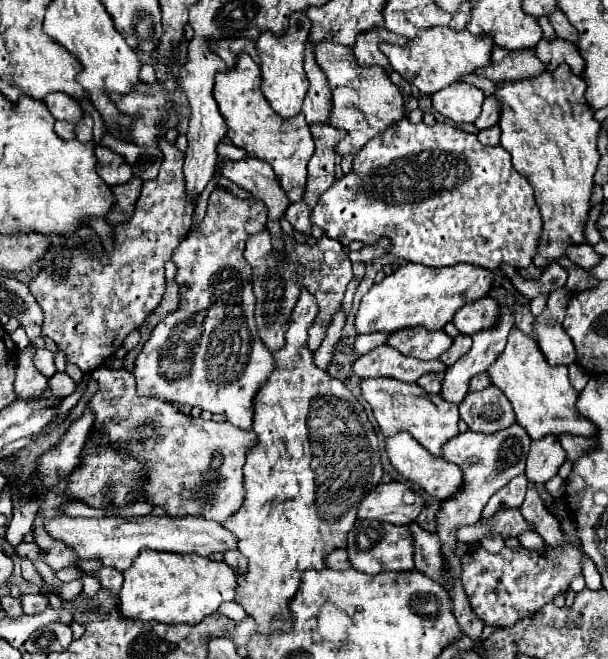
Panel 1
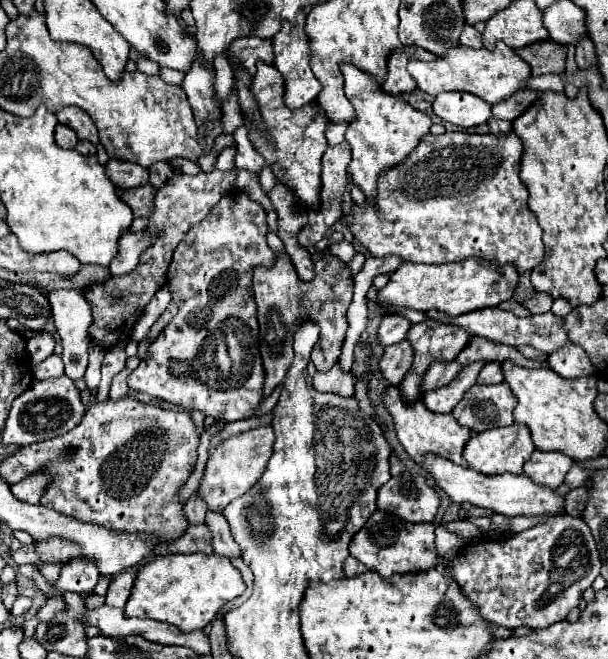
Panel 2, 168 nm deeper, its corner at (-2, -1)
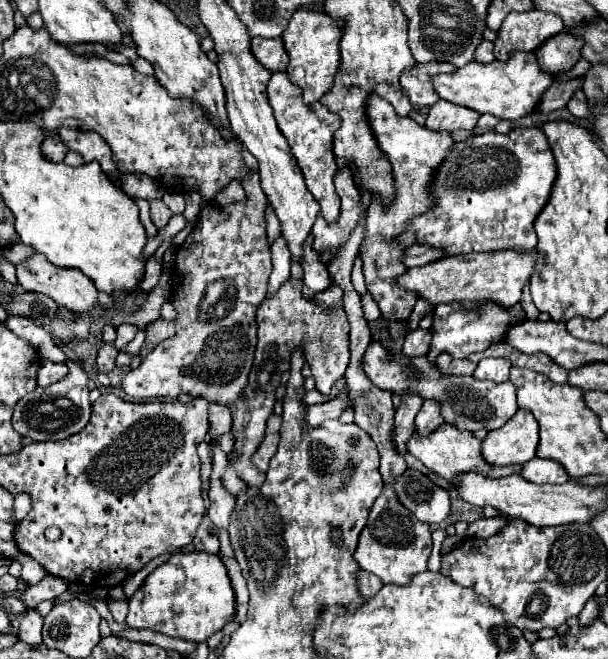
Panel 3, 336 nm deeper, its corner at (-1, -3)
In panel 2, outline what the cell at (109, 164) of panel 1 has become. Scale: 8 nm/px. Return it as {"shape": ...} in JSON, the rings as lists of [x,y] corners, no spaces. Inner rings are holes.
{"shape":[[[110,158],[104,168],[112,184],[118,188],[134,188],[148,182],[148,170],[142,166],[134,166],[134,162],[118,162]]]}

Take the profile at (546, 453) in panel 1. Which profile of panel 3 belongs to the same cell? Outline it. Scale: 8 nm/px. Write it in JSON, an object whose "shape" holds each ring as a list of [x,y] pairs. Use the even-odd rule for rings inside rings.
{"shape":[[[533,458],[525,462],[521,476],[533,484],[563,484],[569,480],[565,468],[557,464],[555,460],[543,460],[543,458]]]}

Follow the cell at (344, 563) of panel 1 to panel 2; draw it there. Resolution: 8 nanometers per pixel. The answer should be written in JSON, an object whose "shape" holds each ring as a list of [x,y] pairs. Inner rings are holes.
{"shape":[[[352,556],[346,558],[346,562],[344,562],[344,574],[346,576],[358,576],[358,574],[364,574],[364,572],[368,572],[368,568],[362,566],[362,562],[358,562]]]}

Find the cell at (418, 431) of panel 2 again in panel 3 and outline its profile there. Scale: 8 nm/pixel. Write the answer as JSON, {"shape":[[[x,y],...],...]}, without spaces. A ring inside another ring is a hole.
{"shape":[[[441,424],[441,428],[437,428],[435,432],[431,432],[425,438],[417,438],[417,434],[407,442],[407,450],[419,458],[429,470],[433,470],[435,474],[443,476],[445,480],[455,480],[457,476],[465,474],[465,472],[477,472],[477,474],[485,474],[485,476],[507,476],[507,474],[519,474],[521,468],[497,468],[485,462],[485,458],[481,456],[481,440],[475,438],[471,432],[461,432],[457,428],[453,428],[451,424]]]}

